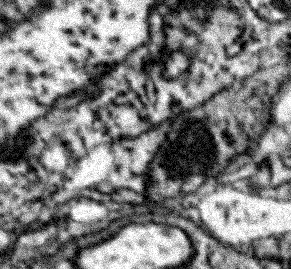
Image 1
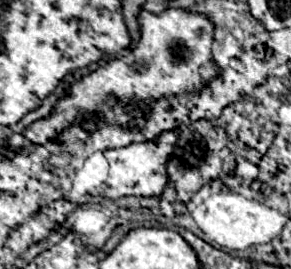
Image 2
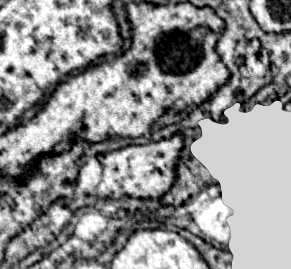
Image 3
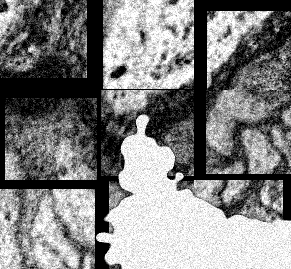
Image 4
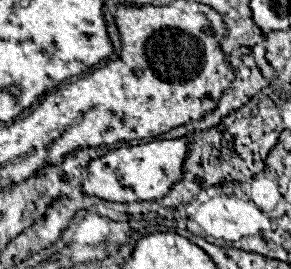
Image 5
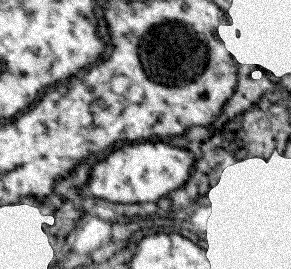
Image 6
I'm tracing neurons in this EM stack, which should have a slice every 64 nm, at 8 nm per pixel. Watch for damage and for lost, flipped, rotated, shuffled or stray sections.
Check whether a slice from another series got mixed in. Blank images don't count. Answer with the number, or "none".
4

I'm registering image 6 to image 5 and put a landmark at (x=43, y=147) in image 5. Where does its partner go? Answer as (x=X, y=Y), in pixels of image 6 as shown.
(x=42, y=153)

